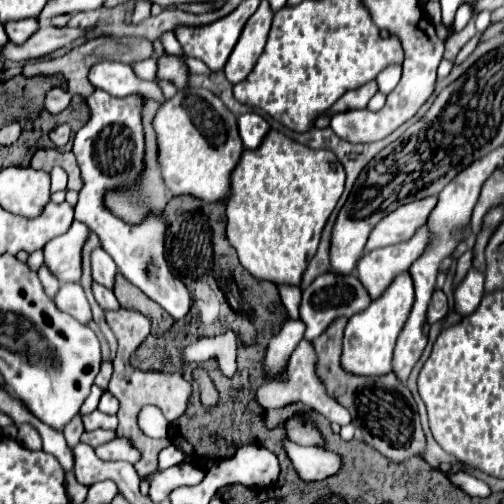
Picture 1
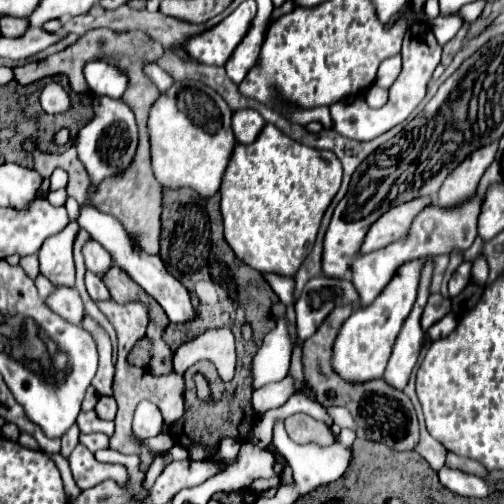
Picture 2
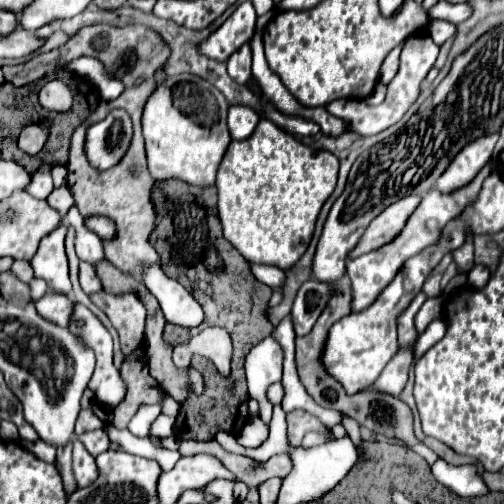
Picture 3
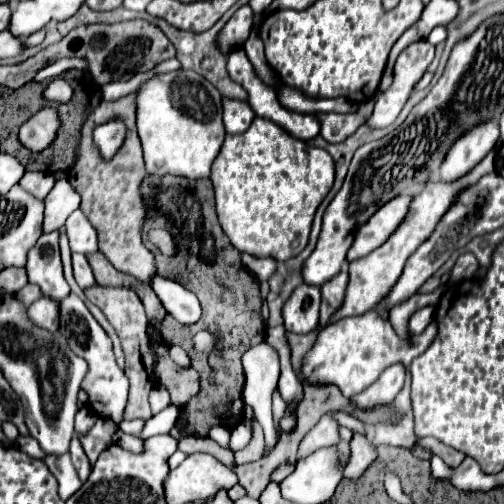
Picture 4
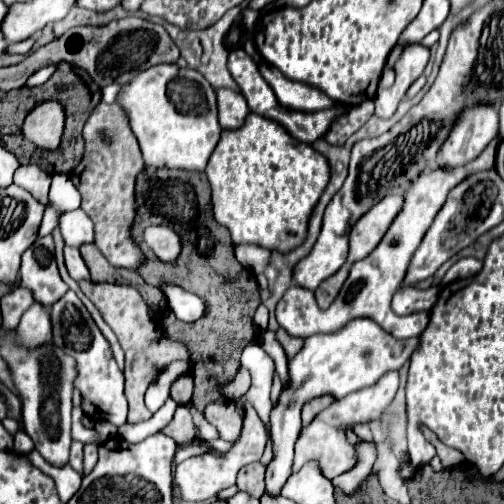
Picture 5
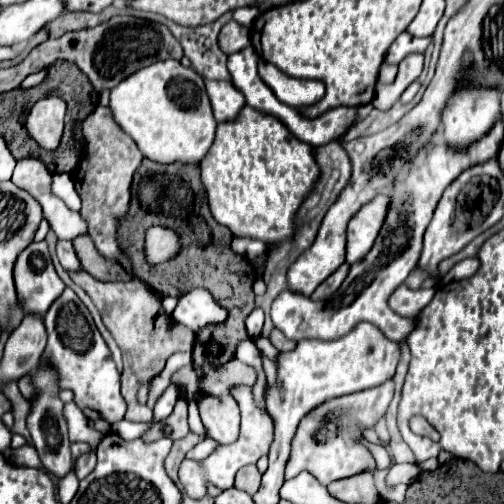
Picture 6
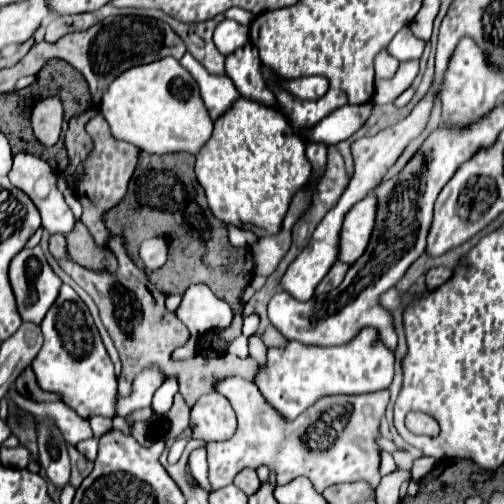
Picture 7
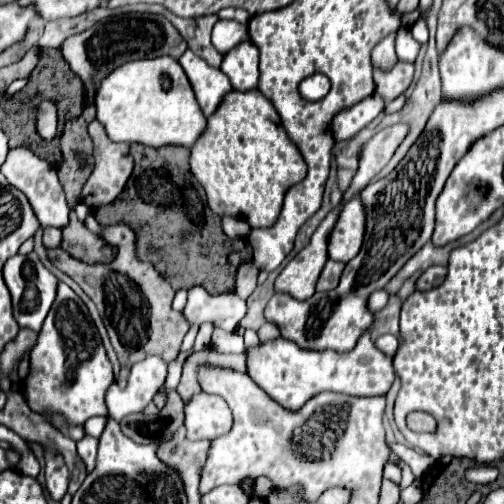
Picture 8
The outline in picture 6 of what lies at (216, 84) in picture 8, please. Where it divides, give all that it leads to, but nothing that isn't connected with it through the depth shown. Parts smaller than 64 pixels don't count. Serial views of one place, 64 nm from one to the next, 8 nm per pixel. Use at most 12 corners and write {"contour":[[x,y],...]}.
{"contour":[[208,82],[216,122],[236,120],[246,104],[228,82]]}

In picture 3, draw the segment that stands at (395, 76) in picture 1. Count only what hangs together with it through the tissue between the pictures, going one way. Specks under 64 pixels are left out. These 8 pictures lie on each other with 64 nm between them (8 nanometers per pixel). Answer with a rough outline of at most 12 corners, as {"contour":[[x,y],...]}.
{"contour":[[402,44],[390,52],[380,68],[380,82],[388,82],[398,72],[396,62]]}

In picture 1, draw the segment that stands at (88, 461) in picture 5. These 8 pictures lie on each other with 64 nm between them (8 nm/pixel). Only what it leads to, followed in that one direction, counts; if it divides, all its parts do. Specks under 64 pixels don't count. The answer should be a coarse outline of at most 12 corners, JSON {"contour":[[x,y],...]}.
{"contour":[[114,430],[84,432],[82,442],[98,448],[116,436]]}

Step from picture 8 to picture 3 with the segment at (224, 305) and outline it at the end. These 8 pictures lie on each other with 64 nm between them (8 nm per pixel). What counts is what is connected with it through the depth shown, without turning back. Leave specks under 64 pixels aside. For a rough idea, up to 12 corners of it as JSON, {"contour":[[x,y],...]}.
{"contour":[[160,264],[142,268],[142,284],[168,322],[202,324],[200,304]]}

